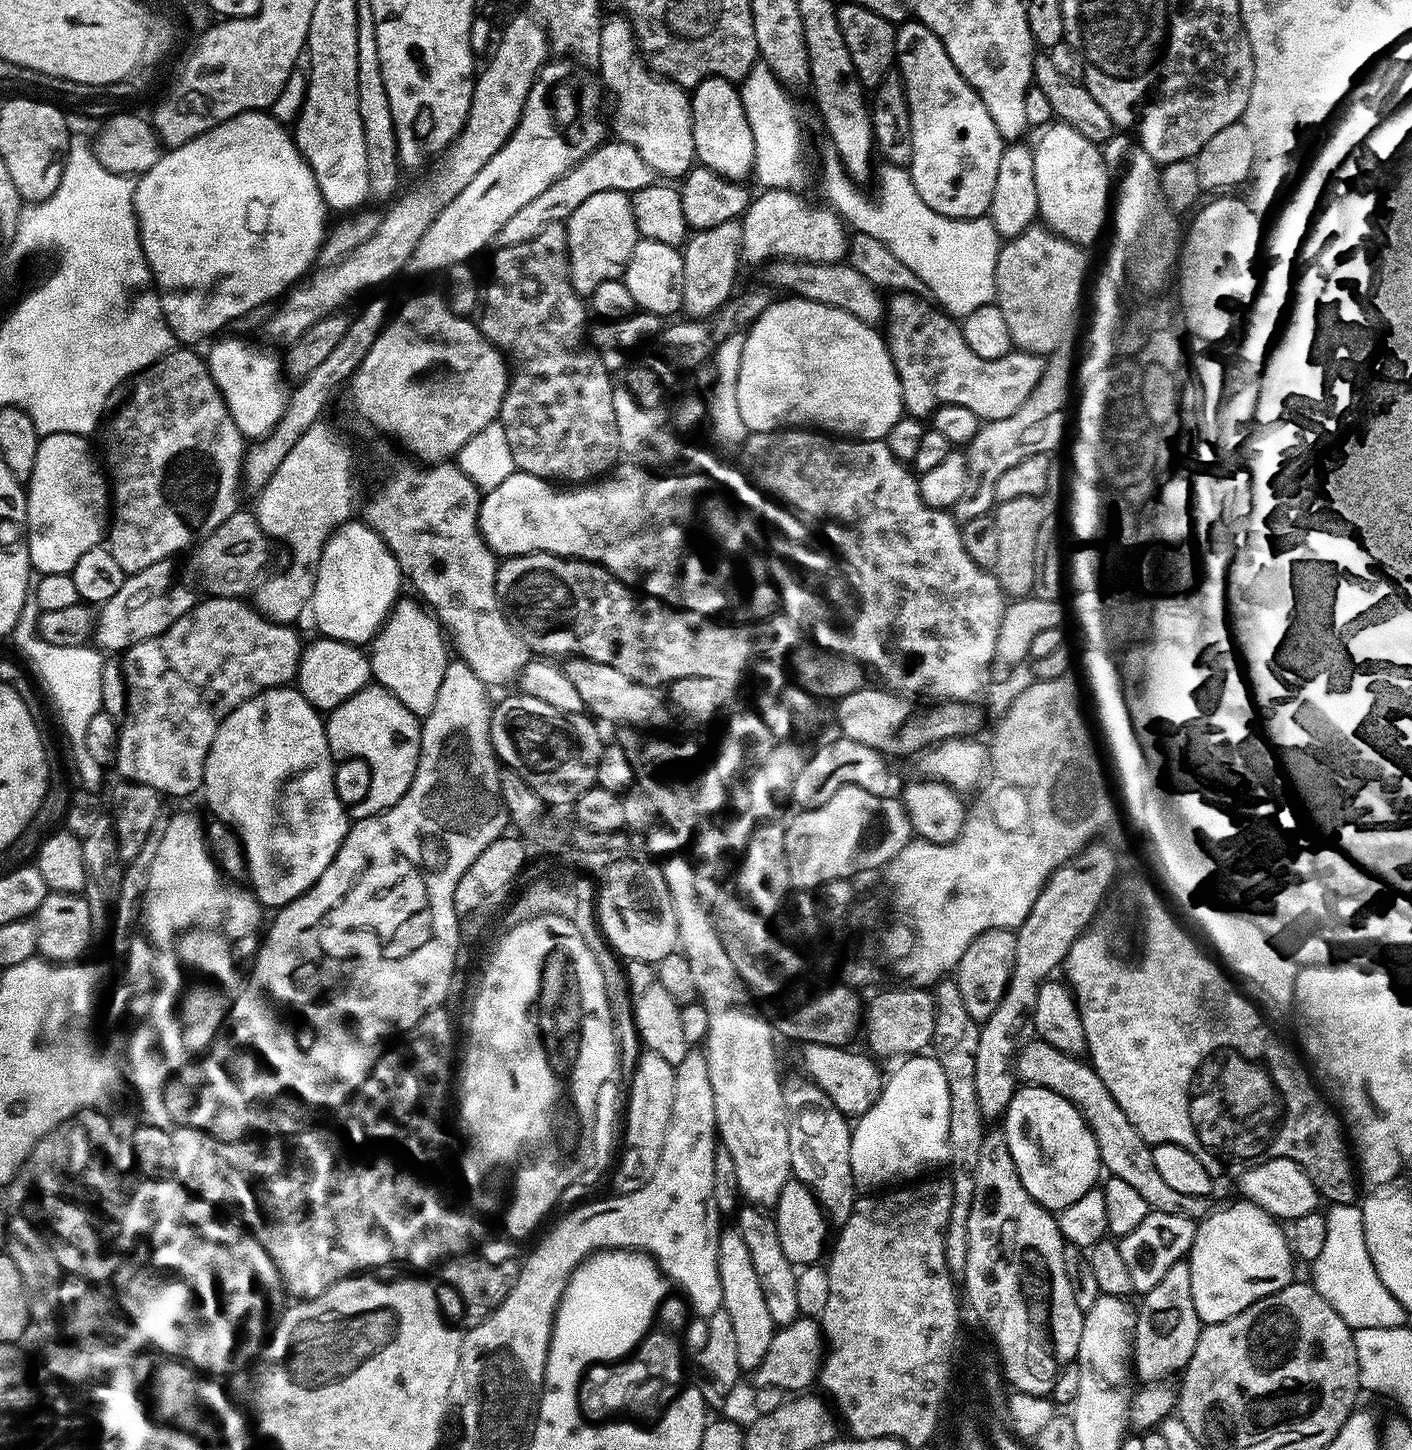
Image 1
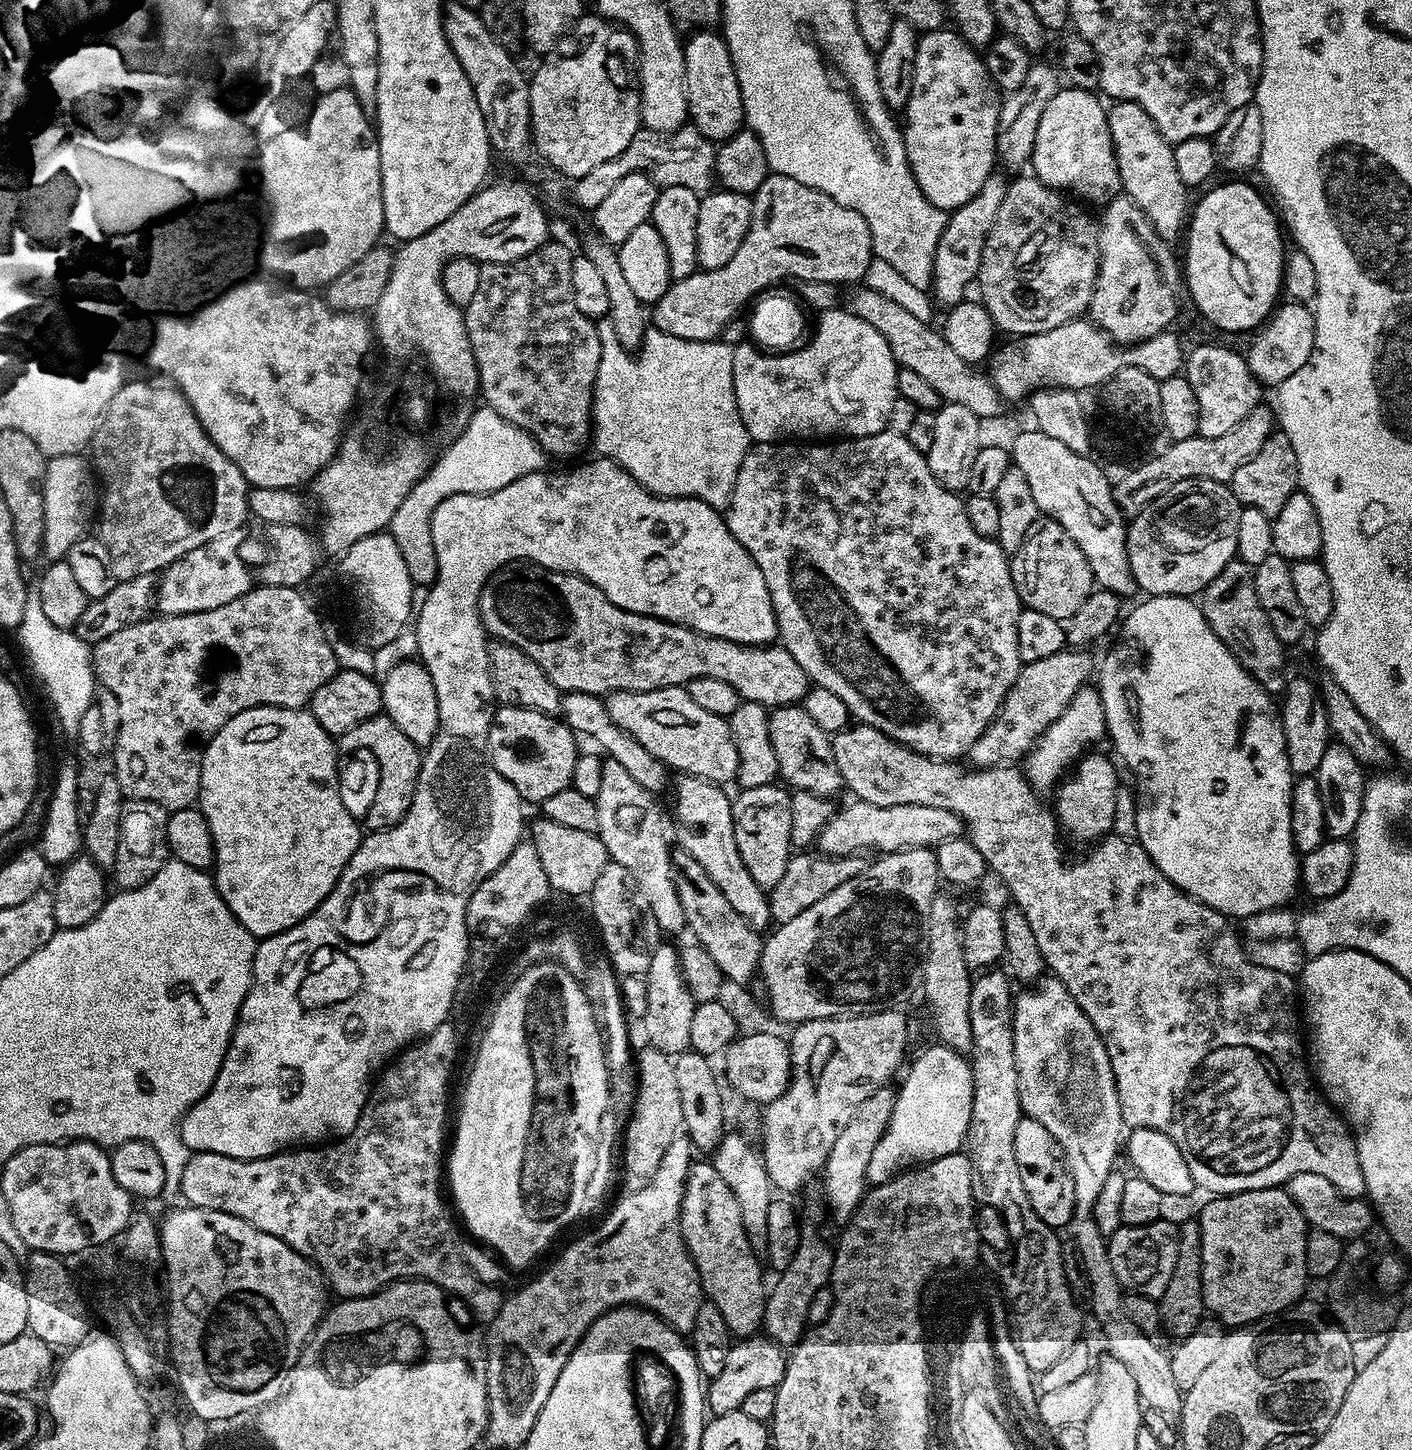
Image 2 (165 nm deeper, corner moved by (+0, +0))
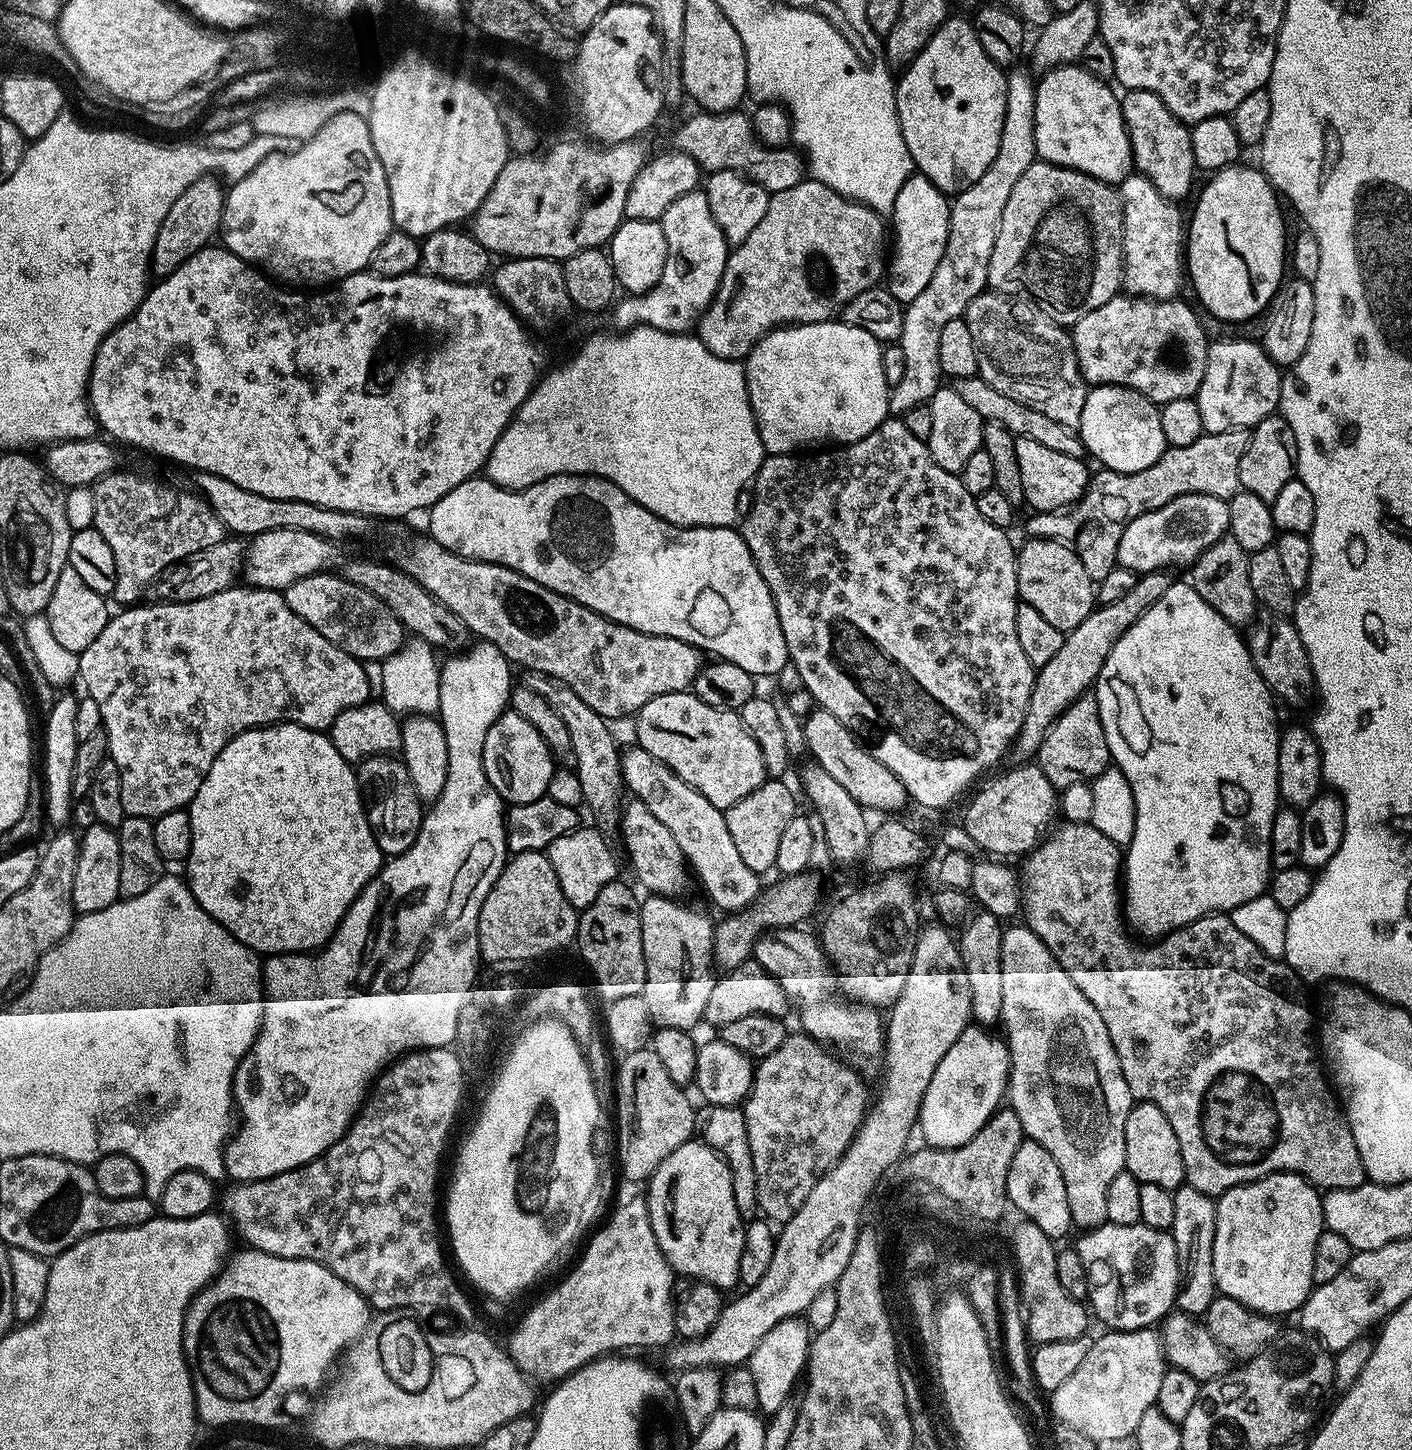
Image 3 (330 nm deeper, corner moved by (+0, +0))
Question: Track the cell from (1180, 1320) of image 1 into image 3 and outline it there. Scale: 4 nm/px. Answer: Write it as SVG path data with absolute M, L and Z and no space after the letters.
M1181 1186L1172 1192L1174 1198L1174 1222L1171 1234L1178 1254L1178 1290L1175 1307L1188 1316L1203 1317L1210 1302L1218 1295L1214 1282L1214 1226L1216 1225L1216 1200L1194 1190Z

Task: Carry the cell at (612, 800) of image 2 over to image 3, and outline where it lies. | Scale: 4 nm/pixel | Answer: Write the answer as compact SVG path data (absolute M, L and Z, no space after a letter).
M532 674L527 677L526 687L542 694L550 702L550 706L562 722L566 724L566 730L570 730L570 746L574 750L576 763L574 771L578 774L578 782L582 782L582 794L584 795L584 804L589 808L598 819L604 824L615 825L620 819L622 811L622 799L620 795L625 795L626 785L624 775L620 773L621 749L616 749L616 740L612 737L609 721L603 716L599 716L574 690L570 690L564 684L552 680L549 676Z

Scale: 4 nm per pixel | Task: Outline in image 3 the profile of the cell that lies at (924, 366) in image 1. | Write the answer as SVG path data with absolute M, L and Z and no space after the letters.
M1117 294L1071 325L1070 335L1080 373L1089 385L1120 384L1133 388L1157 406L1174 402L1174 398L1195 397L1202 386L1210 336L1204 333L1195 310L1180 298L1150 300Z

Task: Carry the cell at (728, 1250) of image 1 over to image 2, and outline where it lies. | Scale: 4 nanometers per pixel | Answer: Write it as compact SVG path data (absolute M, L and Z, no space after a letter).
M711 1162L693 1163L686 1178L686 1190L682 1194L680 1207L680 1233L684 1245L688 1248L688 1256L700 1275L700 1287L703 1295L718 1310L722 1310L722 1318L726 1318L726 1326L733 1337L747 1338L761 1331L764 1322L764 1302L766 1299L766 1284L760 1273L758 1253L752 1249L746 1238L746 1230L742 1226L742 1214L738 1214L738 1202L734 1198L734 1190L726 1186L726 1181L714 1170Z

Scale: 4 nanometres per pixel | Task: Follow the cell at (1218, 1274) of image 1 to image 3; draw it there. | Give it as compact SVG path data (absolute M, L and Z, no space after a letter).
M1275 1172L1249 1184L1239 1184L1226 1190L1216 1200L1214 1226L1214 1282L1217 1293L1242 1302L1263 1316L1281 1318L1299 1313L1312 1293L1314 1274L1314 1246L1326 1231L1324 1201L1316 1185L1298 1172Z

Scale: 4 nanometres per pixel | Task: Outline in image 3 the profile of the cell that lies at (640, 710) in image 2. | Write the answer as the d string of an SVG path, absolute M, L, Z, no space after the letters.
M689 690L650 698L650 702L646 702L646 706L642 706L639 712L635 713L635 720L635 743L645 748L654 758L658 758L658 762L672 768L682 782L688 783L698 794L704 795L707 801L712 802L718 809L726 810L734 806L734 802L742 802L746 794L754 794L754 790L758 790L758 786L765 782L766 766L762 762L762 750L758 750L758 742L750 738L750 730L746 730L739 712L706 706L702 698Z

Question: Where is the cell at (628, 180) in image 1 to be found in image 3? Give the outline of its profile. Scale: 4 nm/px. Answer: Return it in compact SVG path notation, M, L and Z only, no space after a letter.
M733 110L731 112L706 112L697 111L697 116L692 116L680 129L676 132L675 151L690 154L690 158L694 158L694 162L698 162L698 166L705 173L711 174L721 172L722 170L734 170L738 174L742 174L746 178L750 178L754 182L758 182L758 186L762 186L768 193L781 192L782 190L790 190L790 186L798 186L806 179L806 160L799 151L793 150L791 147L771 148L764 145L752 128L751 119L747 115L743 116L743 111Z

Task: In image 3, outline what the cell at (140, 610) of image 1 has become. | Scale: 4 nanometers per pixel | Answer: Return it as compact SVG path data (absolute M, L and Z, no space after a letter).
M266 530L266 534L258 534L247 541L243 583L253 588L280 592L298 582L298 578L335 569L335 564L341 563L340 548L337 541L310 534L310 530Z

